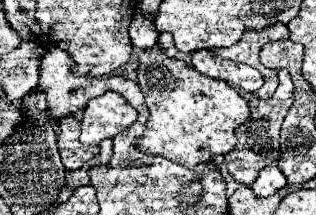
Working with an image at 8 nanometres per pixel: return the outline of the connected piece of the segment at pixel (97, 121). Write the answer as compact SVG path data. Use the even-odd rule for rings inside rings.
M105 92L87 104L81 120L79 140L83 144L99 144L105 138L115 138L135 124L135 120L137 110L131 108L121 94Z

